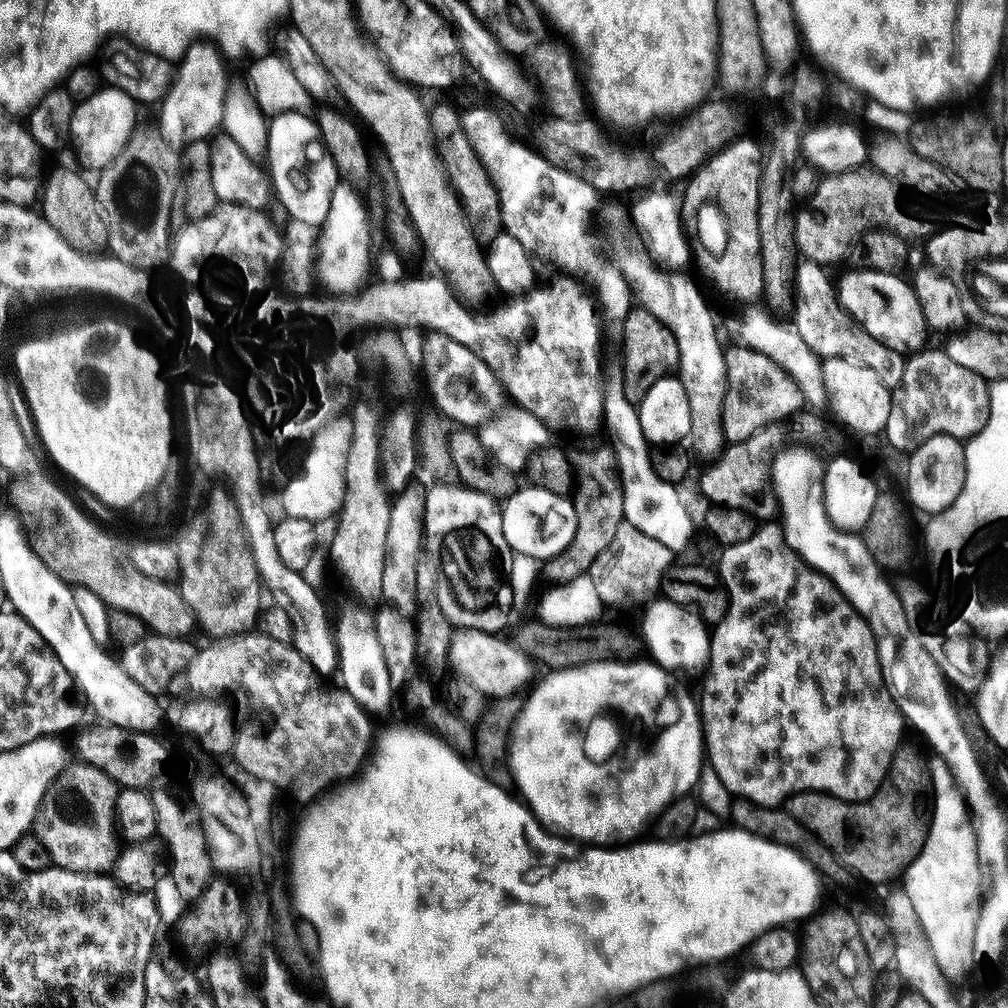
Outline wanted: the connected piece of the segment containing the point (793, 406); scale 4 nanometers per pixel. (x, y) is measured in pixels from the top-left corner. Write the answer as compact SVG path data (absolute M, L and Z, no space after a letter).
M729 347L724 354L728 381L720 425L725 441L728 442L743 440L766 424L784 422L787 416L795 417L805 407L802 390L798 390L794 378L790 378L790 374L786 374L786 370L778 366L778 362L766 358L766 354L753 348L735 347Z

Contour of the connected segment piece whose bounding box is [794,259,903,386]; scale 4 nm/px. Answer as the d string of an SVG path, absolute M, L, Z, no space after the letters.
M801 259L796 265L796 274L794 277L794 309L796 308L796 320L794 319L794 326L798 330L798 334L802 334L802 342L806 342L806 346L810 346L810 350L814 350L816 355L824 360L829 360L830 358L858 360L883 377L890 386L899 384L903 361L894 356L896 354L887 344L870 335L869 332L864 331L863 327L857 326L855 323L852 323L853 325L847 324L847 322L844 321L844 318L846 318L845 313L840 310L838 312L836 309L832 308L828 296L816 293L816 283L819 277L816 275L818 275L819 272L822 272L821 265L814 263L813 260Z

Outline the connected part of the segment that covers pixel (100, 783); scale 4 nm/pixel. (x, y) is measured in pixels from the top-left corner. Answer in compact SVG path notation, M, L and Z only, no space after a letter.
M95 767L93 772L76 772L80 776L80 784L84 784L84 792L96 792L96 808L88 812L72 812L72 802L55 804L52 798L45 799L40 808L34 825L34 834L40 840L40 848L48 851L53 865L58 868L69 868L75 872L99 872L109 869L116 863L118 847L116 836L112 833L114 809L118 785L107 776L108 772Z

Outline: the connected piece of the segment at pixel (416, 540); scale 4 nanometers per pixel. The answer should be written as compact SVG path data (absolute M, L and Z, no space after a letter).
M409 486L403 491L395 493L394 499L392 500L392 509L390 510L390 530L386 530L386 562L384 563L384 569L382 570L382 586L380 587L380 596L383 599L388 599L387 602L395 611L403 614L415 613L418 607L418 585L416 579L418 574L422 570L422 564L420 564L420 552L422 556L422 547L424 544L424 492L421 489L416 489L415 486Z

